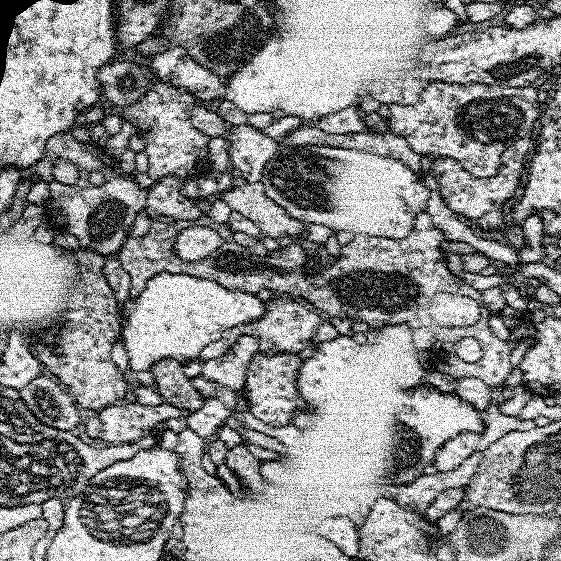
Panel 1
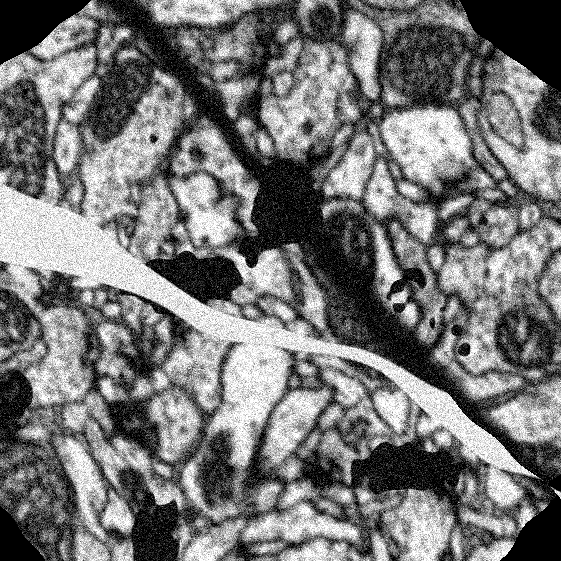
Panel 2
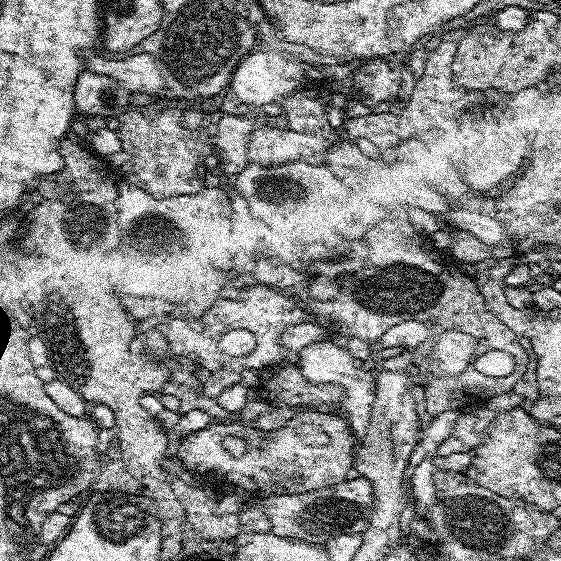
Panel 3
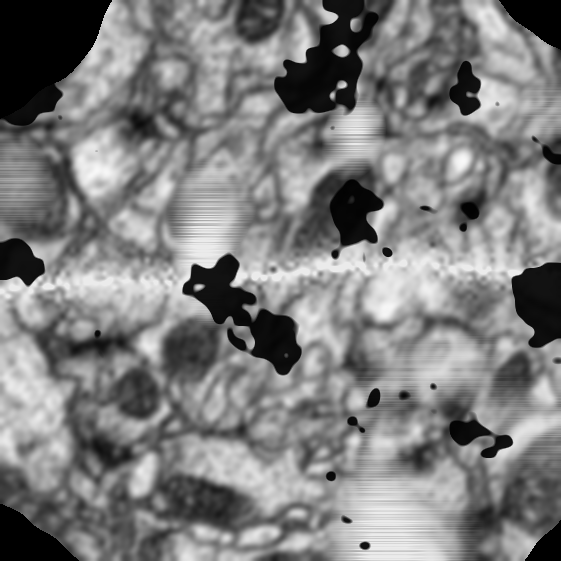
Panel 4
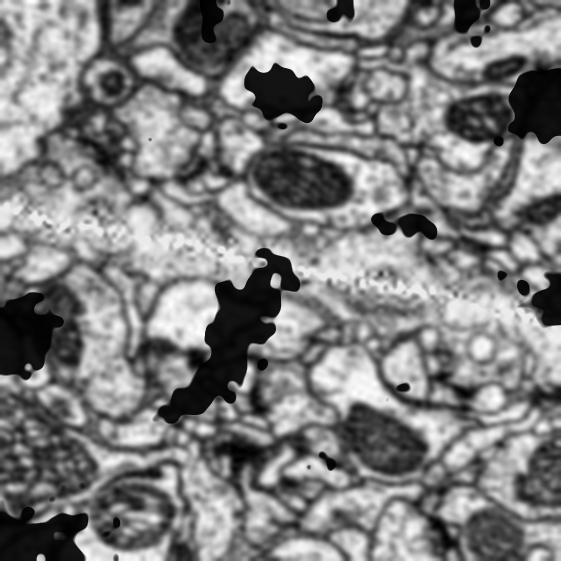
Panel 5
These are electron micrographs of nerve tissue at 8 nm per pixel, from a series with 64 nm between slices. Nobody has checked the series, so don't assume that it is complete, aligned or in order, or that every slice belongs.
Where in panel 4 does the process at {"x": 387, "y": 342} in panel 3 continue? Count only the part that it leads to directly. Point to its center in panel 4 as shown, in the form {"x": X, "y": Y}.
{"x": 386, "y": 212}

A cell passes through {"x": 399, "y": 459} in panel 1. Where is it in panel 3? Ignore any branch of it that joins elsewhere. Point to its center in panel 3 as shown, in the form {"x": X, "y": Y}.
{"x": 321, "y": 364}

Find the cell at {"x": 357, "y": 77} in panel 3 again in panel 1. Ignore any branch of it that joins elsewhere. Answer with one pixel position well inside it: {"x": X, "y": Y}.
{"x": 492, "y": 56}

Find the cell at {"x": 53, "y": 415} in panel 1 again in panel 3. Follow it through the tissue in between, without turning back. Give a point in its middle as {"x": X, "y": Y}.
{"x": 70, "y": 402}

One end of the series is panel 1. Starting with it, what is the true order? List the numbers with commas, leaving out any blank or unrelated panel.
1, 5, 2, 4, 3

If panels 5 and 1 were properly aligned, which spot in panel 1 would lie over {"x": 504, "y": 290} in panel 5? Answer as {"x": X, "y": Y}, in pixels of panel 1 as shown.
{"x": 517, "y": 288}

